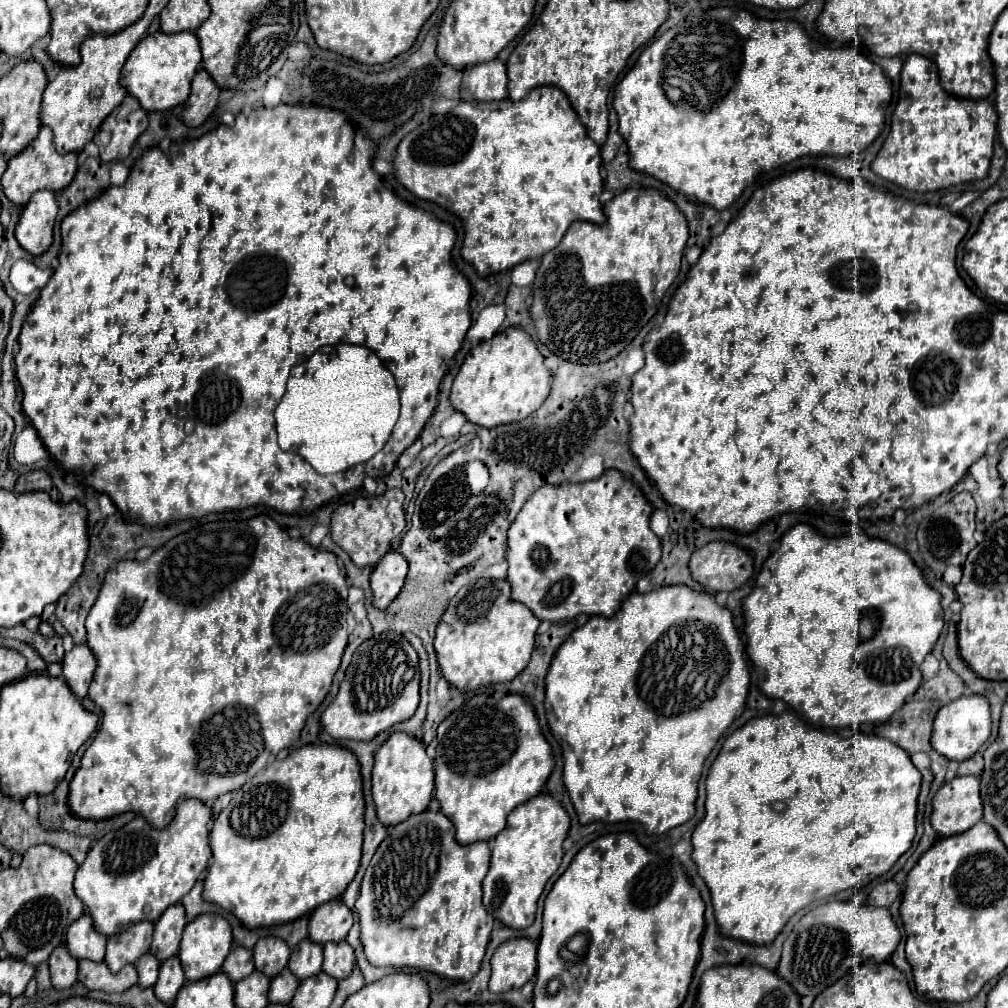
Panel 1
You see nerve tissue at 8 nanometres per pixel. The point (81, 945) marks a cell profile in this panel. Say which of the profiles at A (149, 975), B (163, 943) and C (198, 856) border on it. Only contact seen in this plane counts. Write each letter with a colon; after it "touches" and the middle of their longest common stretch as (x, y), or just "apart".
A: apart
B: apart
C: touches (93, 927)

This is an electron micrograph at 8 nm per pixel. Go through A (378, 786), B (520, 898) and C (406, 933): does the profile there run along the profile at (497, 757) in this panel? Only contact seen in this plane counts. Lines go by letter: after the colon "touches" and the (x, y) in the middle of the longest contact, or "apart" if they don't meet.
A: touches (434, 777)
B: touches (511, 811)
C: touches (454, 832)

